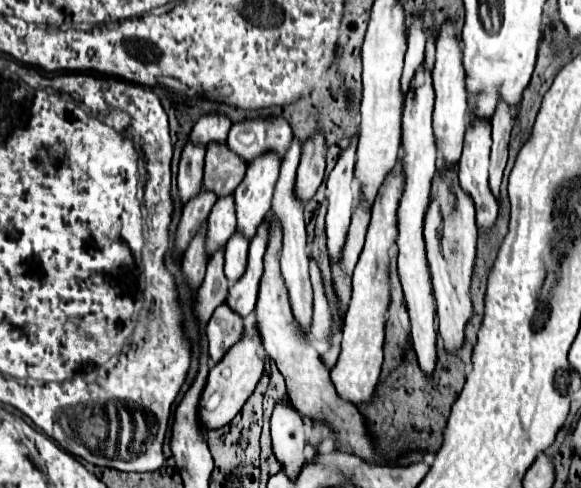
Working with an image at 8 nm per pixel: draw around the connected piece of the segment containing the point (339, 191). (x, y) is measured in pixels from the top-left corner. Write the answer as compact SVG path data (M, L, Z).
M356 142L340 152L338 162L326 182L328 186L326 188L326 196L328 196L326 234L328 234L328 252L332 260L340 256L340 246L344 244L344 234L352 216L354 202L358 198L354 164L356 164Z

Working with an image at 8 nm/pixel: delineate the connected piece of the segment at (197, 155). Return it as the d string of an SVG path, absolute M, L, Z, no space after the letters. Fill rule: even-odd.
M192 142L186 144L182 158L180 158L180 168L178 168L178 196L182 206L196 198L198 192L202 190L202 168L204 168L204 146L192 146Z

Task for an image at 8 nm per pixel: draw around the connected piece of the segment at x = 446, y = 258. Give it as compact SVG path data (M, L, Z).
M436 170L432 180L432 196L424 214L424 242L426 258L432 276L432 292L436 300L436 316L440 322L440 336L446 350L454 352L464 344L464 328L472 314L470 280L476 256L476 218L474 202L458 182L458 170Z

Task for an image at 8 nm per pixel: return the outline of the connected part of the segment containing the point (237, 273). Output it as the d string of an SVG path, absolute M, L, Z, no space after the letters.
M234 232L224 252L224 274L230 280L230 284L242 278L242 274L246 272L246 264L248 264L248 240L242 234Z

